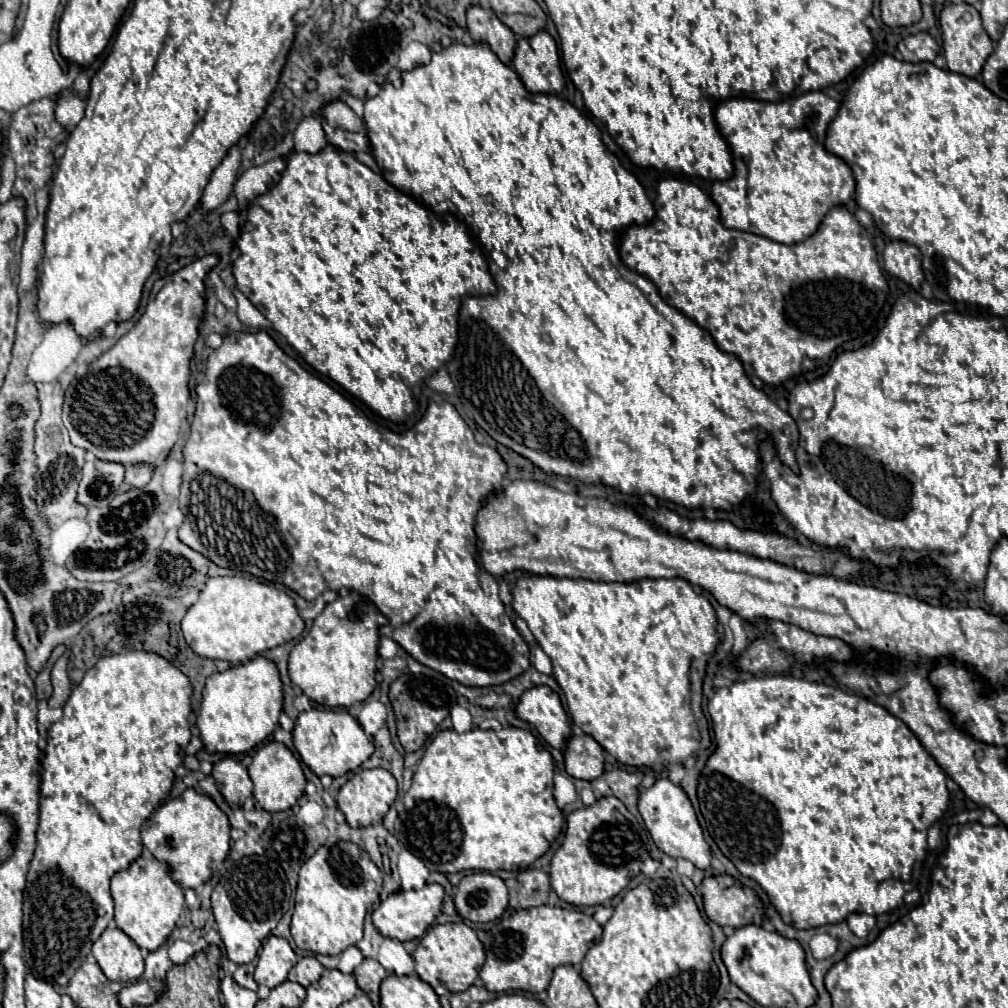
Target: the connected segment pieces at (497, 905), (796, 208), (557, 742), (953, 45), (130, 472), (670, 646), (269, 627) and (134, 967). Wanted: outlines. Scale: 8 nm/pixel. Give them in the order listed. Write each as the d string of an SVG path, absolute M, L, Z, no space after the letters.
M475 872L465 876L455 894L457 912L471 922L499 920L509 906L505 882L491 872Z
M807 92L781 102L727 100L717 106L717 126L735 162L735 176L711 186L711 198L719 202L725 226L795 244L815 234L831 206L845 206L853 200L853 170L825 150L823 142L823 128L829 128L837 110L839 102L823 92Z
M535 686L527 690L519 700L517 716L533 724L549 746L559 750L567 746L567 738L571 736L573 728L567 712L563 710L559 694L549 686Z
M963 2L945 4L945 8L939 14L939 22L941 22L943 50L945 50L949 70L957 72L957 74L963 74L967 78L977 78L981 74L981 70L983 70L985 60L993 52L993 42L987 36L987 32L983 30L981 16L979 16L977 8L971 6L971 4L963 4Z
M131 464L127 466L127 474L125 474L125 482L131 486L131 488L139 488L139 486L145 486L151 476L153 476L153 466L151 464Z
M527 576L517 580L515 590L513 590L513 608L515 612L527 622L529 630L537 638L539 646L545 650L545 654L553 662L553 676L561 690L565 692L565 700L569 706L569 714L573 722L589 736L593 736L613 758L617 758L625 766L649 766L653 772L661 774L669 766L673 766L673 756L677 756L677 764L683 766L689 756L695 752L709 748L711 738L709 732L707 736L699 734L697 722L691 710L691 680L689 680L689 670L691 670L691 660L697 656L697 652L707 652L715 650L721 642L721 634L717 630L717 614L709 600L701 594L697 594L691 584L683 578L675 580L637 580L629 584L619 584L619 582L593 582L593 580L569 580L569 578L553 578L553 576Z
M219 576L207 580L199 600L187 610L181 630L195 654L241 664L265 650L301 636L305 620L299 616L295 600L275 584L267 584L257 578Z
M107 928L99 936L93 944L93 956L109 980L135 982L143 976L143 954L139 946L119 928Z

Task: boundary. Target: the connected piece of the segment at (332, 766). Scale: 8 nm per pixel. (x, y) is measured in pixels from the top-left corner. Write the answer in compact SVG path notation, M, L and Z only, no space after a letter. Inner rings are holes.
M311 708L299 714L295 720L293 742L301 756L301 760L317 774L329 774L333 778L343 776L347 772L357 772L359 766L371 758L375 752L373 740L365 734L359 720L353 718L347 710L331 710L331 708Z

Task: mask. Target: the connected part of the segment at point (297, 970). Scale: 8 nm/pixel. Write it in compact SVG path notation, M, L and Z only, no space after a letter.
M307 956L307 958L301 958L301 960L295 964L295 968L293 968L293 980L295 980L297 984L301 984L303 988L307 988L307 986L315 984L315 982L321 978L323 970L325 970L325 968L323 968L313 956Z

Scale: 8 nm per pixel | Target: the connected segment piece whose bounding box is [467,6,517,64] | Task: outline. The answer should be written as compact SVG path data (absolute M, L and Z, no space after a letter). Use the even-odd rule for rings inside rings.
M471 6L467 10L467 30L473 42L487 44L501 62L509 64L515 56L517 38L515 34L491 12L481 6Z

